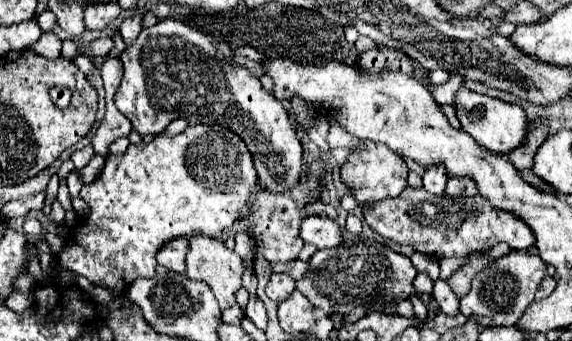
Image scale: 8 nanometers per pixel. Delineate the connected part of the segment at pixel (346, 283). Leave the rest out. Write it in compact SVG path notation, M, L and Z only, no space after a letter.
M354 237L344 241L340 247L316 251L304 277L296 281L296 289L302 291L314 307L326 313L348 315L354 307L364 307L368 313L382 313L380 309L384 305L392 307L396 299L408 299L412 295L422 297L422 293L418 293L412 285L416 275L418 271L408 257L382 243L372 243L372 239Z

